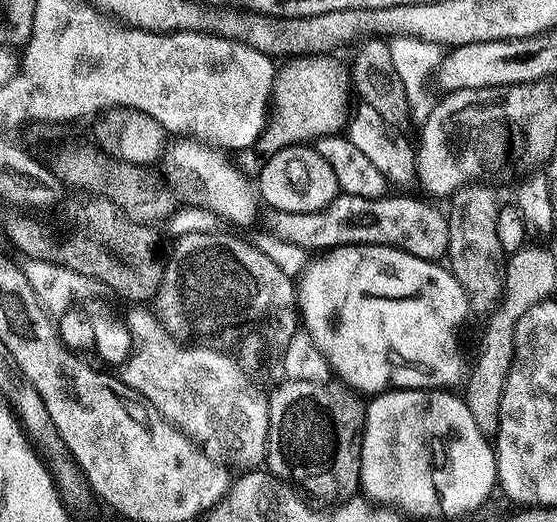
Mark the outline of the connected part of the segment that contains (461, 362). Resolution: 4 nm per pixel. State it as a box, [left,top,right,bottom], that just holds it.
[296,245,472,395]

